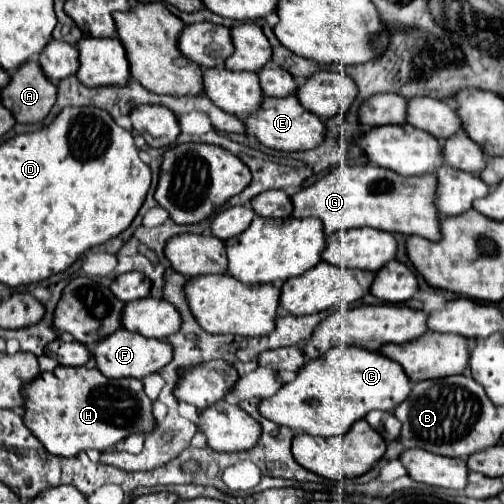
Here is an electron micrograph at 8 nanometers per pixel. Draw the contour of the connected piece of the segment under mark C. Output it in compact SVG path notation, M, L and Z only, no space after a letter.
M338 345L324 353L324 357L306 361L294 381L284 383L272 397L260 401L258 411L262 417L276 425L286 425L292 431L332 437L344 435L354 421L372 409L394 411L410 395L410 389L410 379L396 361L366 349Z

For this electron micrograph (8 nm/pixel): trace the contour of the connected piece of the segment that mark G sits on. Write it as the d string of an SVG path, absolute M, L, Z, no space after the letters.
M342 163L310 187L304 187L296 195L292 195L292 217L318 217L324 225L326 235L340 229L346 231L354 227L372 227L380 231L420 235L428 241L438 241L440 223L434 195L436 175L428 173L428 177L404 177L376 165Z

